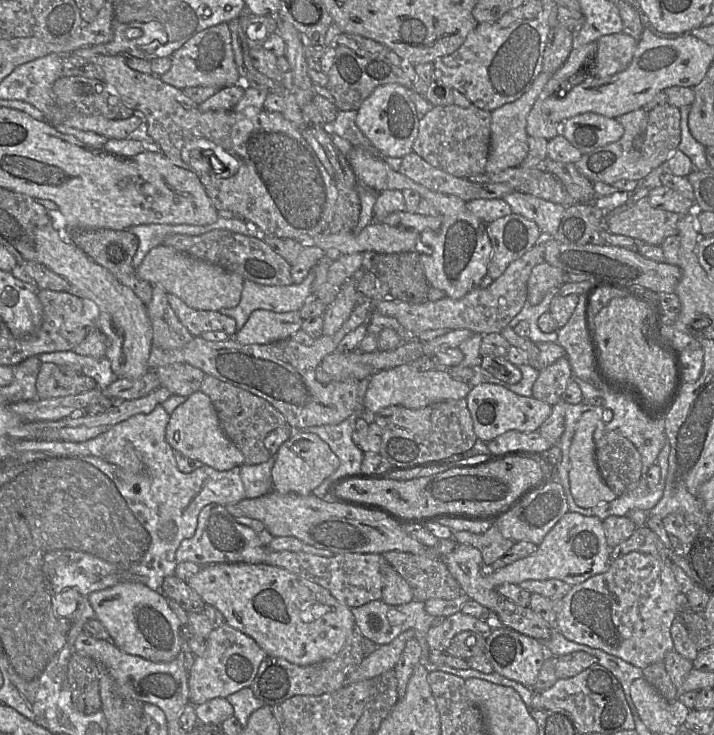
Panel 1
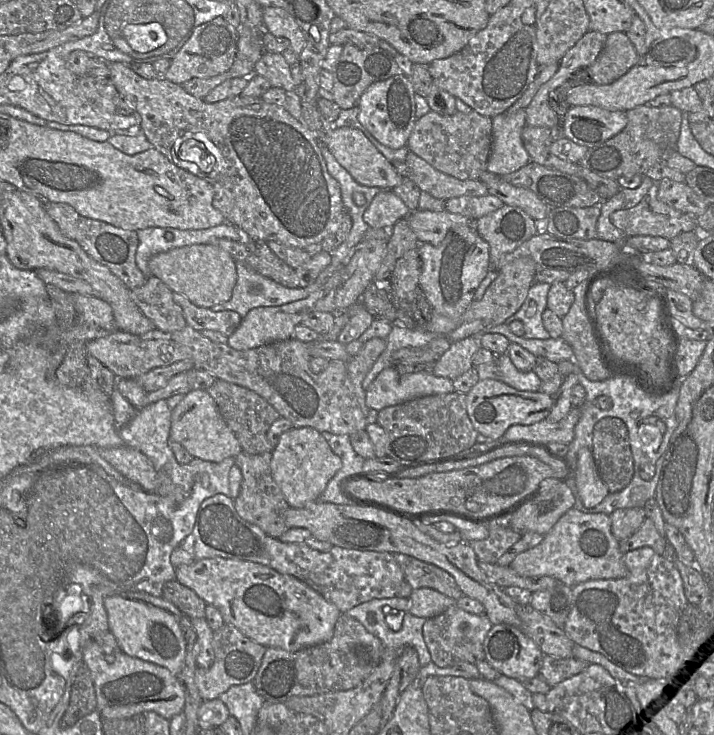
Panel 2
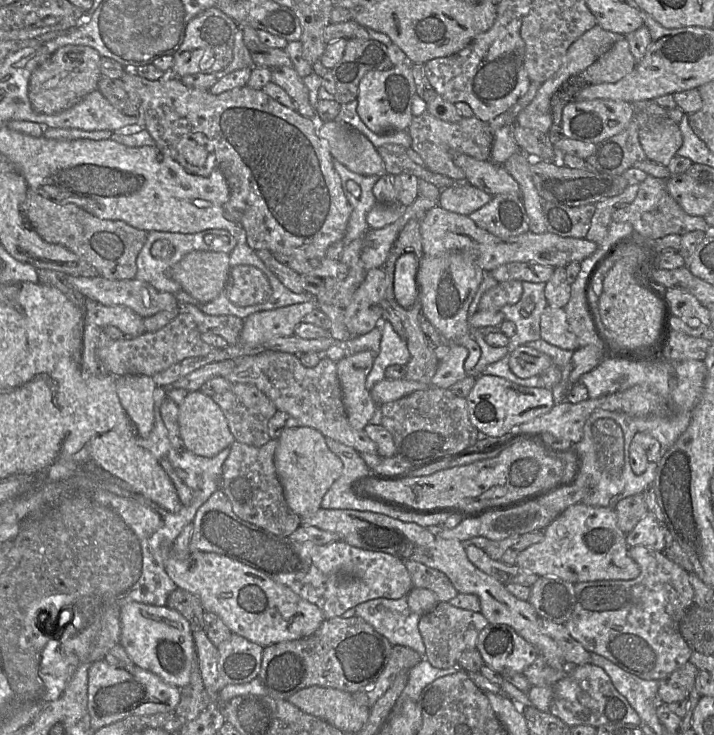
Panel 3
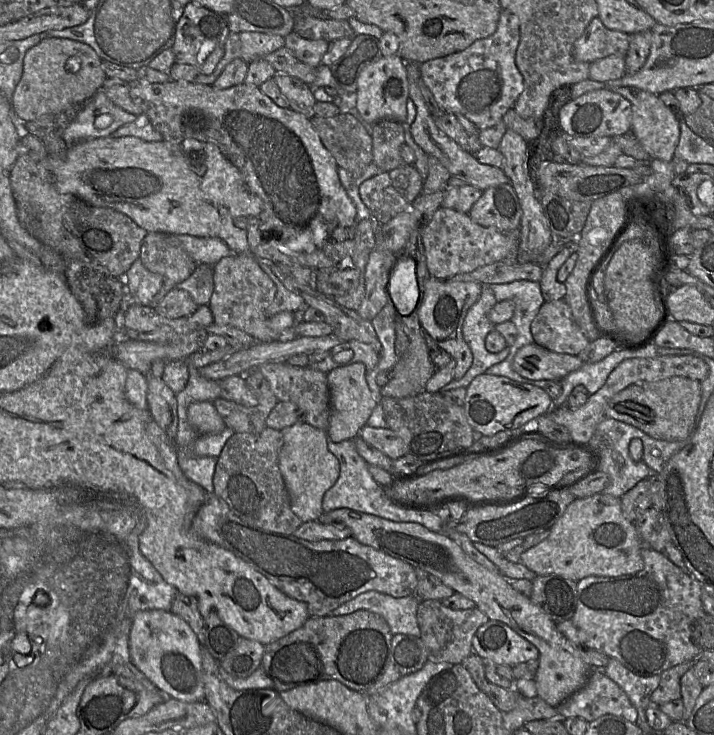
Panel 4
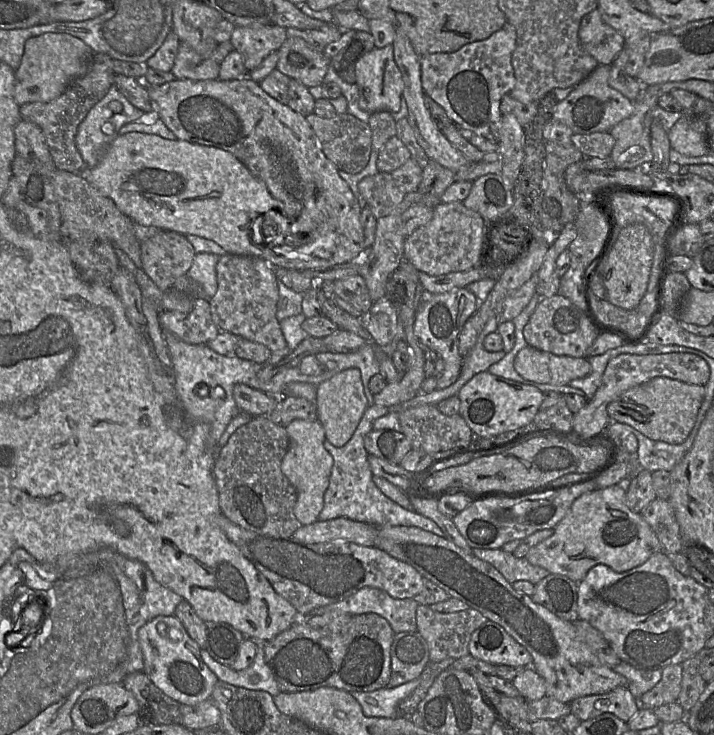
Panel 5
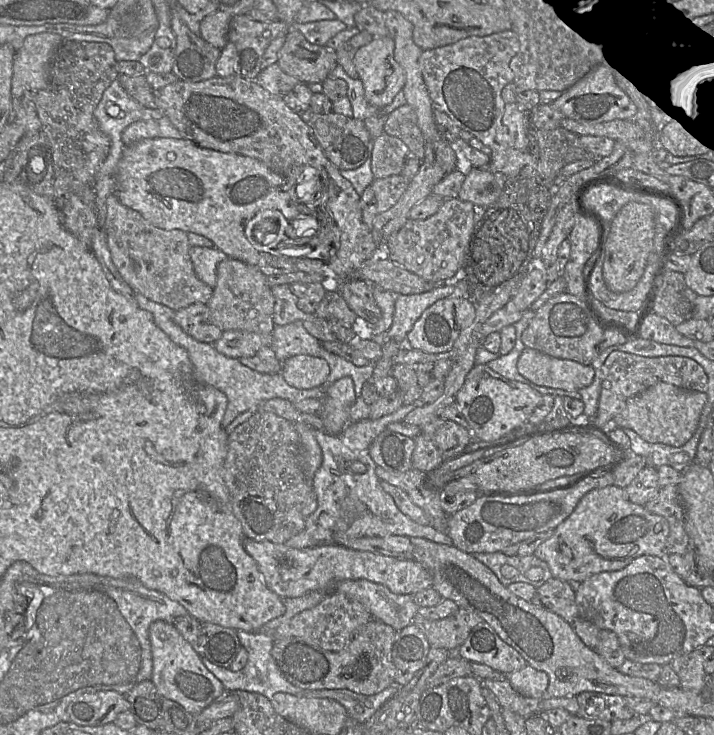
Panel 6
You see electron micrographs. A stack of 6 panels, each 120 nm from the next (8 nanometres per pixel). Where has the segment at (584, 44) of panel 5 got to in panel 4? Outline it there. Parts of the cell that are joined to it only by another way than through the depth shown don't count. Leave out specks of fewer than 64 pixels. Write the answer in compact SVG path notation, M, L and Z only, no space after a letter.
M597 16L574 42L572 55L579 62L593 63L611 55L626 56L628 48L629 35L606 28Z

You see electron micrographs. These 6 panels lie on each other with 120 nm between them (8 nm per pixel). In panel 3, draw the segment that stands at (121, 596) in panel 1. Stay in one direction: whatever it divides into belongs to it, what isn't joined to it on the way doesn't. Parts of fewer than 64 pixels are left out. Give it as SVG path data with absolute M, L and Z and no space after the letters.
M132 601L120 607L120 622L120 643L135 665L178 688L190 682L195 644L193 631L183 615L168 606Z

